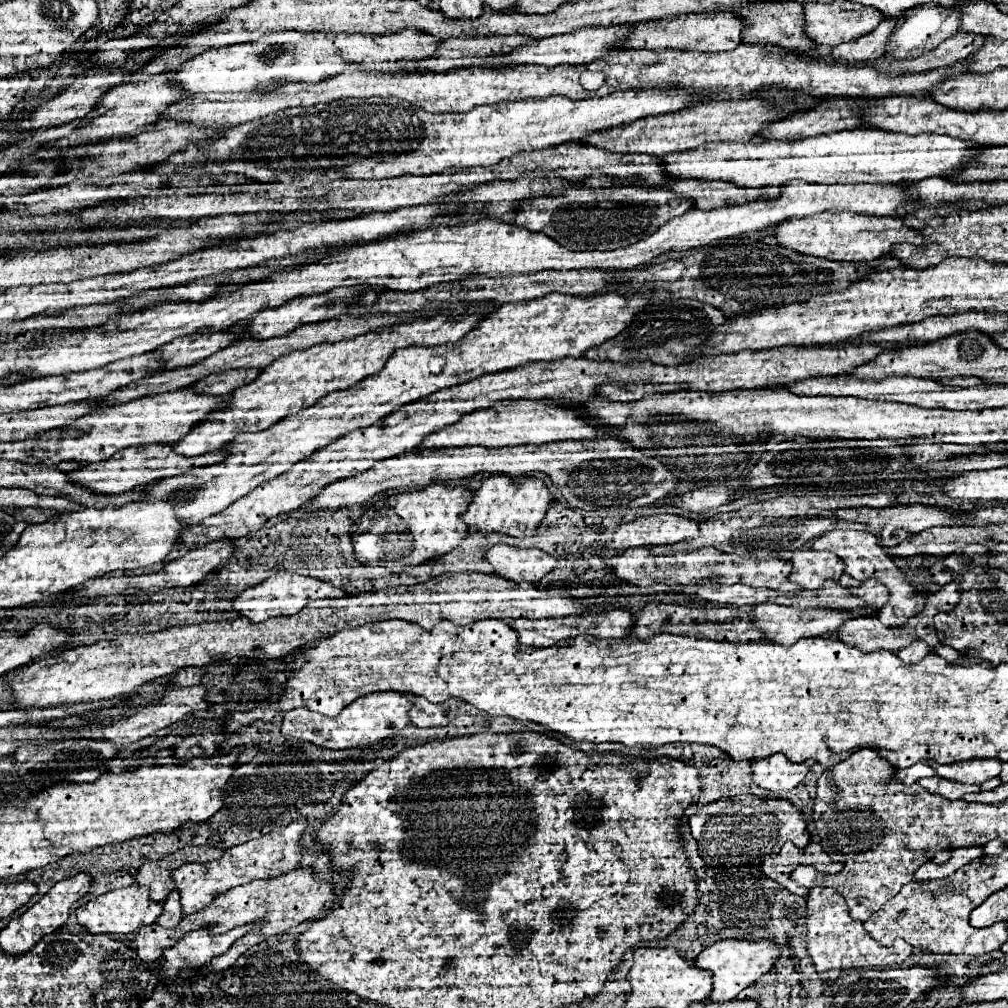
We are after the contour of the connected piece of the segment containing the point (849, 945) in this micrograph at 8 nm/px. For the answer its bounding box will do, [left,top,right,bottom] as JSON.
[808,887,912,973]

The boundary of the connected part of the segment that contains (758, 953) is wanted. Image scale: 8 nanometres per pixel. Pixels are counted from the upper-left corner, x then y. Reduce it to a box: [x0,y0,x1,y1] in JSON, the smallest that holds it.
[696,939,780,1003]

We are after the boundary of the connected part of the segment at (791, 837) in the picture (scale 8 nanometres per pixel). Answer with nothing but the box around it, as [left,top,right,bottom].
[690,795,810,867]

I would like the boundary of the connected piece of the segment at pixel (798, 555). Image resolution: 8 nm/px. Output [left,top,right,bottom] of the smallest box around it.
[790,551,844,589]

